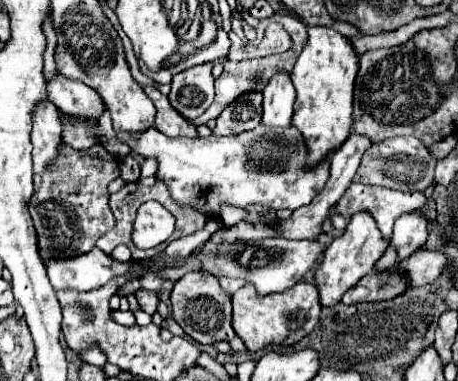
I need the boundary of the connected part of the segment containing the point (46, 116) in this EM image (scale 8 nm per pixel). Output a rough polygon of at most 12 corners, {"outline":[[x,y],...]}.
{"outline":[[50,101],[32,113],[34,173],[58,155],[60,119]]}

